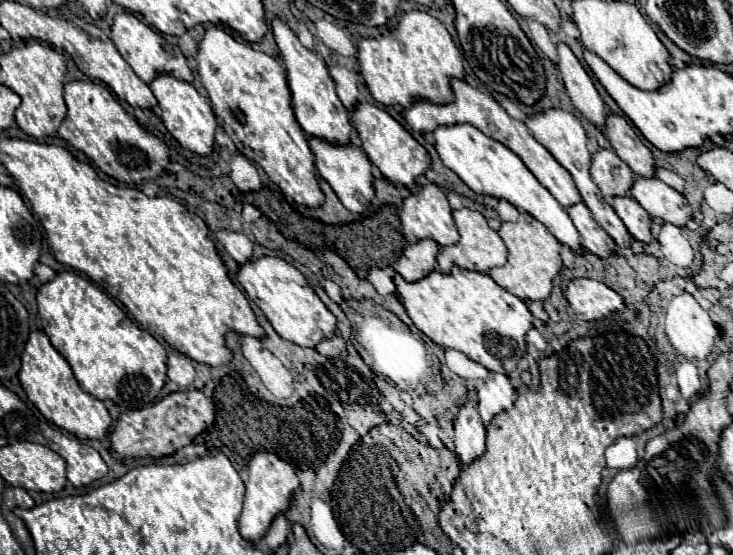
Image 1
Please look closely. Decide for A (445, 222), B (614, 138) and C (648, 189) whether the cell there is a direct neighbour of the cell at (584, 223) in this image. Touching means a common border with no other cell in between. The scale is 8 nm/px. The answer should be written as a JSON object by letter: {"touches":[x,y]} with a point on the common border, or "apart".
{"A":"apart","B":"apart","C":"apart"}

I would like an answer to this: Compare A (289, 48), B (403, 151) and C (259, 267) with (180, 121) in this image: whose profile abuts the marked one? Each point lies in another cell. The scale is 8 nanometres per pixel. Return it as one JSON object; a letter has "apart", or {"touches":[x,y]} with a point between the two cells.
{"A":"apart","B":"apart","C":"apart"}

